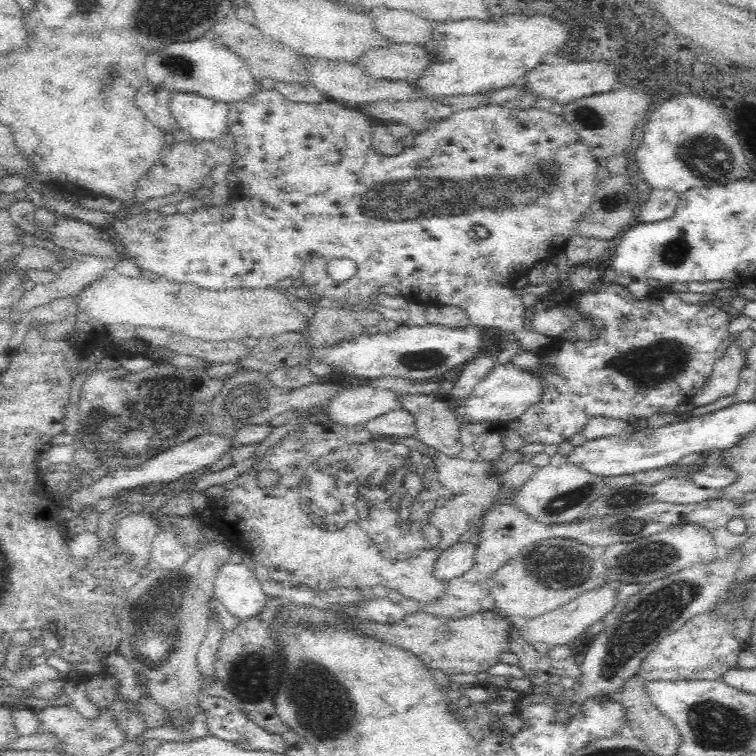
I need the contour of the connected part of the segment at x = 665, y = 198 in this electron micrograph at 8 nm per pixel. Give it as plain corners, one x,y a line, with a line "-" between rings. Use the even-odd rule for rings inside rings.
653,190
648,200
642,204
635,223
652,224
660,220
665,221
674,216
679,202
680,195
674,190

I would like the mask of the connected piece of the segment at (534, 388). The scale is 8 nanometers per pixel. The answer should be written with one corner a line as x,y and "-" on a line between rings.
511,362
496,365
474,388
468,396
449,398
452,414
459,426
476,425
478,423
514,422
528,410
532,404
540,400
540,381
524,369
518,369

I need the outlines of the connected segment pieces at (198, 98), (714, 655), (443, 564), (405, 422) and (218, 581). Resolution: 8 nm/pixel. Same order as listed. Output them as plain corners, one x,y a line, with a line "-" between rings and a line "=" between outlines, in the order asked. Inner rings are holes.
181,90
170,91
170,113
180,129
186,130
192,138
196,140
208,140
220,138
228,129
228,104
214,100
213,98
206,98
201,94
195,92
182,92
=
712,610
703,612
686,624
667,636
660,639
657,647
644,658
638,676
642,680
717,680
720,679
728,670
737,669
738,654
744,647
734,638
734,627
722,619
712,619
=
460,541
446,548
434,562
432,577
444,583
466,574
475,563
475,549
472,543
=
400,408
376,416
376,418
366,422
363,427
371,435
384,438
414,437
416,432
416,425
414,425
412,415
408,415
408,412
=
230,560
217,569
213,594
239,620
260,612
267,598
255,571
250,571
242,562
235,564

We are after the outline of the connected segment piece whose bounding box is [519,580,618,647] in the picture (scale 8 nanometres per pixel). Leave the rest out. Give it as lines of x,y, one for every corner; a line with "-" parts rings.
616,581
606,582
603,587
594,589
593,591
584,591
574,600
564,604
560,608
551,610
543,615
527,619
527,622
519,629
520,636
528,642
528,644
548,644
548,646
556,647
558,644
569,644
578,638
584,630
588,629
598,620
610,613
617,604
617,585

